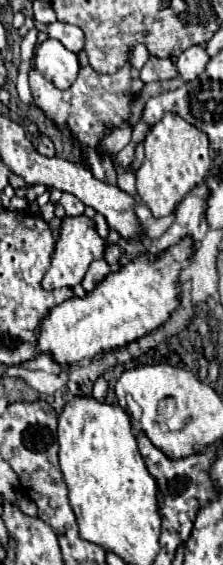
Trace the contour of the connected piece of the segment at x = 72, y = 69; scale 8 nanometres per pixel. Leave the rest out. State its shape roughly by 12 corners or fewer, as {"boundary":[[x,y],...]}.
{"boundary":[[46,39],[34,53],[34,69],[58,89],[78,77],[78,57]]}

